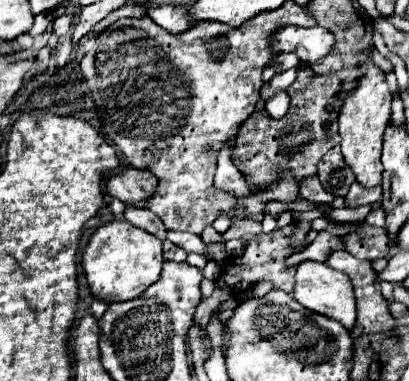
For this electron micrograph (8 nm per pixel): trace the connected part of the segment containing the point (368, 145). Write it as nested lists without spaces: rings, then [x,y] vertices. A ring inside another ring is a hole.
[[[373,46],[367,50],[367,74],[359,80],[359,88],[349,92],[345,104],[339,114],[339,134],[341,134],[341,150],[347,166],[353,170],[355,180],[365,188],[375,188],[381,184],[381,144],[383,132],[391,120],[391,90],[385,82],[385,74],[373,64]]]

